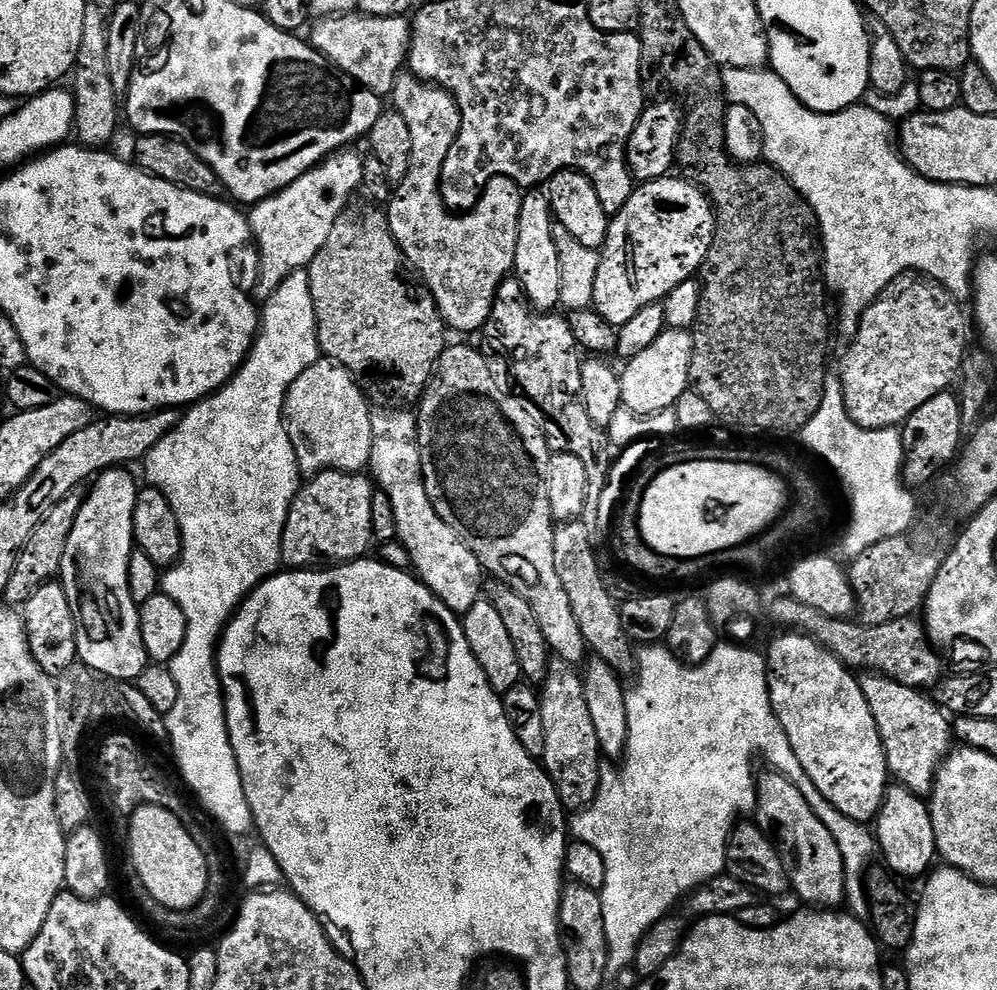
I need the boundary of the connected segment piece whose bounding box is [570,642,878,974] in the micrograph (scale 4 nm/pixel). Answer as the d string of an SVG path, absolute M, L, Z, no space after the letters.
M717 643L716 649L706 658L706 662L701 664L684 664L677 660L673 652L669 652L664 646L644 646L639 649L638 655L634 660L634 677L636 681L630 684L627 689L628 697L626 698L626 722L628 723L628 737L626 738L626 750L622 759L619 761L620 769L615 772L614 769L605 767L600 774L600 785L598 794L594 802L590 802L588 808L583 808L580 812L575 813L570 820L570 836L573 841L594 846L598 854L602 854L602 862L606 866L606 874L602 878L600 885L600 901L602 902L602 923L606 926L606 946L608 947L608 970L609 973L616 974L619 968L631 969L636 962L636 951L638 942L651 930L652 927L665 916L673 911L672 908L676 903L683 901L688 893L693 892L698 886L710 882L710 878L725 875L728 866L728 840L732 837L732 830L738 823L738 818L744 818L747 814L756 811L756 782L757 773L752 773L752 763L756 760L756 748L764 748L764 760L769 769L774 772L780 772L798 790L802 790L802 798L810 802L810 810L818 814L818 822L830 830L834 842L838 842L838 850L842 850L842 866L844 867L844 904L850 906L856 900L856 891L861 891L862 878L867 877L870 869L873 867L872 855L875 857L878 852L878 841L874 835L873 829L868 824L860 824L854 818L846 818L826 798L822 798L818 786L810 782L806 770L802 770L802 762L798 762L797 756L794 755L794 746L790 746L790 738L786 738L786 730L778 722L778 718L772 712L772 703L768 693L768 666L763 655L751 652L748 648L739 648L736 644Z

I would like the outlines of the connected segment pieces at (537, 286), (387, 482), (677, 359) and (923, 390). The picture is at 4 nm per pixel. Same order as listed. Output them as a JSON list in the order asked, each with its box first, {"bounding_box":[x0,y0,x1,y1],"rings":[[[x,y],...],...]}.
[{"bounding_box":[514,190,562,314],"rings":[[[528,190],[522,195],[514,276],[537,312],[552,314],[561,307],[562,270],[558,270],[558,246],[554,246],[554,217],[547,191]]]},{"bounding_box":[370,407,486,614],"rings":[[[403,407],[384,408],[372,413],[372,458],[370,476],[379,491],[386,493],[394,506],[398,521],[396,539],[410,554],[411,571],[440,599],[450,611],[463,614],[482,599],[482,585],[486,576],[478,558],[458,538],[430,506],[420,461],[420,446],[416,443],[416,416],[403,412]]]},{"bounding_box":[620,330,692,416],"rings":[[[666,330],[646,350],[631,357],[628,364],[620,372],[620,385],[622,386],[621,405],[636,416],[657,416],[660,412],[675,409],[678,398],[690,388],[690,366],[692,365],[692,334],[688,330]]]},{"bounding_box":[838,274,970,428],"rings":[[[923,274],[902,275],[890,286],[886,286],[886,290],[882,290],[879,298],[865,310],[864,317],[860,320],[860,328],[851,337],[852,345],[849,346],[848,353],[845,354],[844,361],[840,364],[840,373],[838,373],[838,379],[844,391],[844,405],[855,424],[863,428],[895,428],[903,425],[904,421],[910,418],[910,414],[918,410],[918,406],[923,406],[927,400],[934,398],[934,394],[949,391],[953,387],[954,381],[964,367],[964,357],[970,348],[968,345],[970,320],[969,317],[968,320],[964,317],[964,312],[960,308],[963,308],[961,301],[954,299],[941,284],[937,284],[935,280]]]}]

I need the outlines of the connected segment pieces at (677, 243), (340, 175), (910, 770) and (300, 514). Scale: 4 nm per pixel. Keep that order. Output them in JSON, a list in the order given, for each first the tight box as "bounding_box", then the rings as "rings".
[{"bounding_box":[592,174,716,326],"rings":[[[676,174],[643,181],[639,186],[633,187],[630,202],[626,202],[618,215],[608,221],[608,237],[604,247],[599,249],[600,265],[598,279],[594,282],[592,307],[611,324],[619,326],[630,322],[638,310],[663,301],[670,290],[674,290],[674,286],[693,279],[703,269],[704,259],[708,257],[715,236],[716,209],[703,188],[691,179]]]},{"bounding_box":[247,150,364,298],"rings":[[[356,150],[333,152],[316,168],[311,168],[298,182],[251,205],[247,213],[251,239],[260,251],[260,292],[266,298],[290,274],[307,269],[309,262],[326,246],[326,237],[334,222],[349,207],[355,192],[361,191],[364,156]]]},{"bounding_box":[859,674,954,797],"rings":[[[875,674],[861,675],[859,681],[862,694],[866,694],[866,706],[870,706],[870,714],[874,714],[882,738],[889,773],[895,779],[897,776],[900,779],[897,781],[916,796],[927,797],[940,764],[954,744],[954,728],[949,717],[931,695],[919,688],[902,686]]]},{"bounding_box":[280,472,374,570],"rings":[[[319,472],[311,477],[297,492],[286,518],[282,534],[280,559],[292,570],[323,570],[337,564],[350,564],[369,555],[368,547],[373,547],[370,526],[370,502],[374,484],[367,475],[355,472]]]}]

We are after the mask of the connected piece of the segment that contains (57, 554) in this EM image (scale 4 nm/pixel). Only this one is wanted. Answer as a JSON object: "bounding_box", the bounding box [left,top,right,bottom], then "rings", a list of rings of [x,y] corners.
{"bounding_box":[2,490,85,606],"rings":[[[77,490],[66,494],[42,522],[38,522],[38,530],[30,534],[26,546],[20,549],[20,557],[16,559],[14,570],[10,574],[10,582],[2,593],[3,599],[8,599],[12,606],[23,606],[38,594],[42,586],[53,583],[60,575],[62,554],[66,554],[66,538],[70,530],[74,530],[74,518],[78,518],[80,507],[84,505],[85,493]]]}

